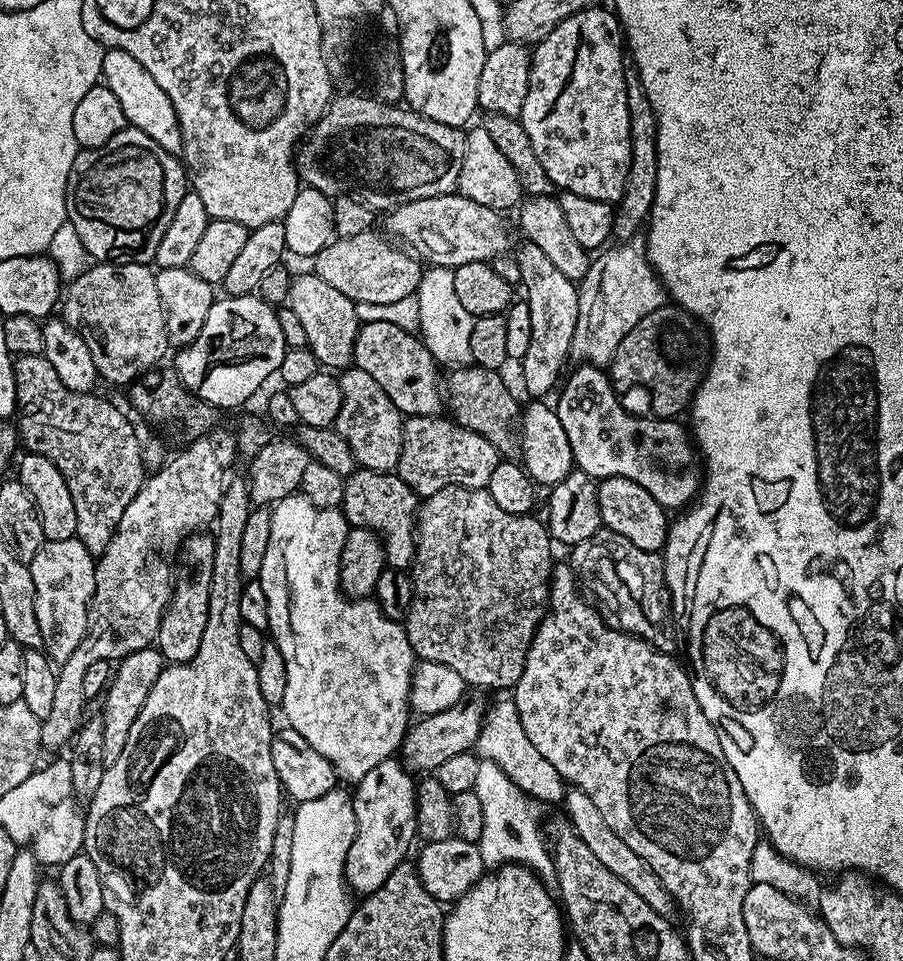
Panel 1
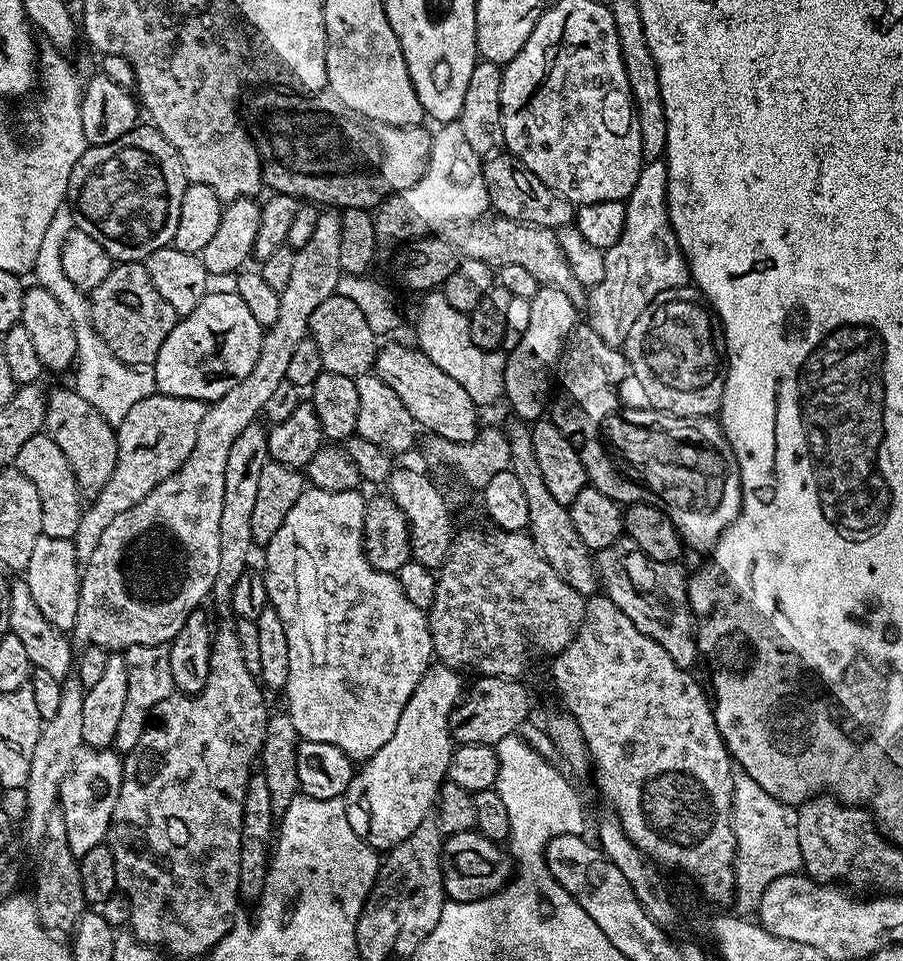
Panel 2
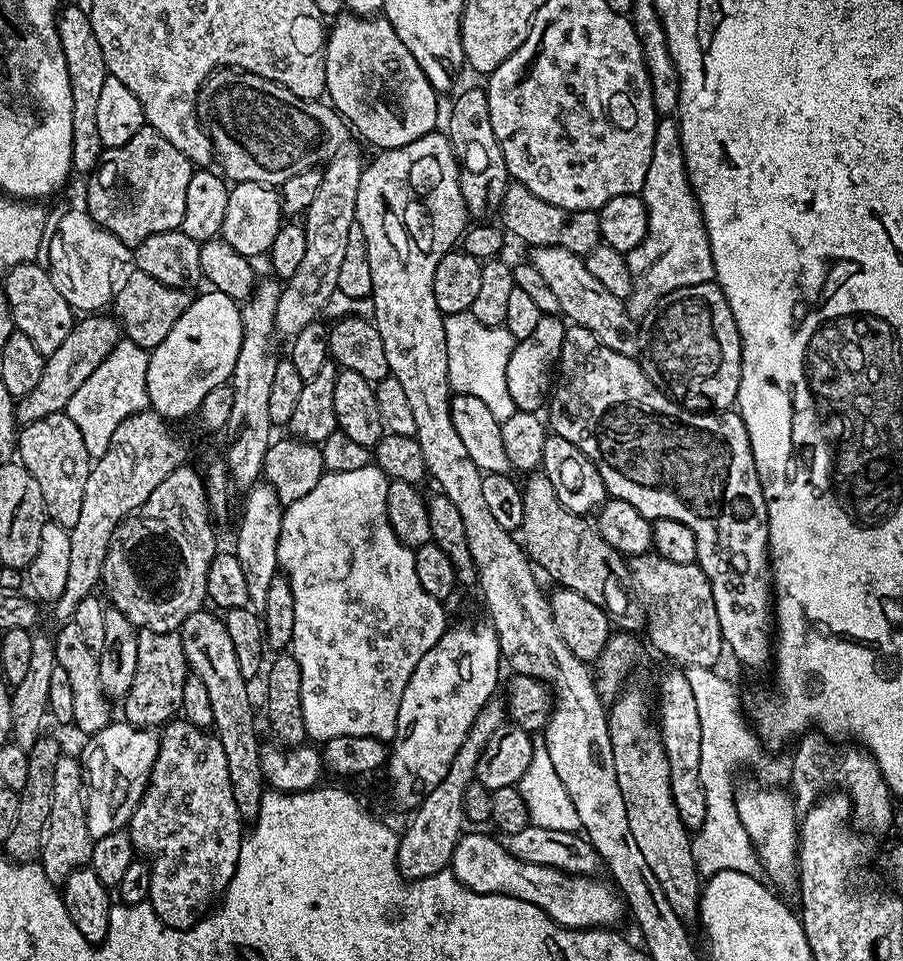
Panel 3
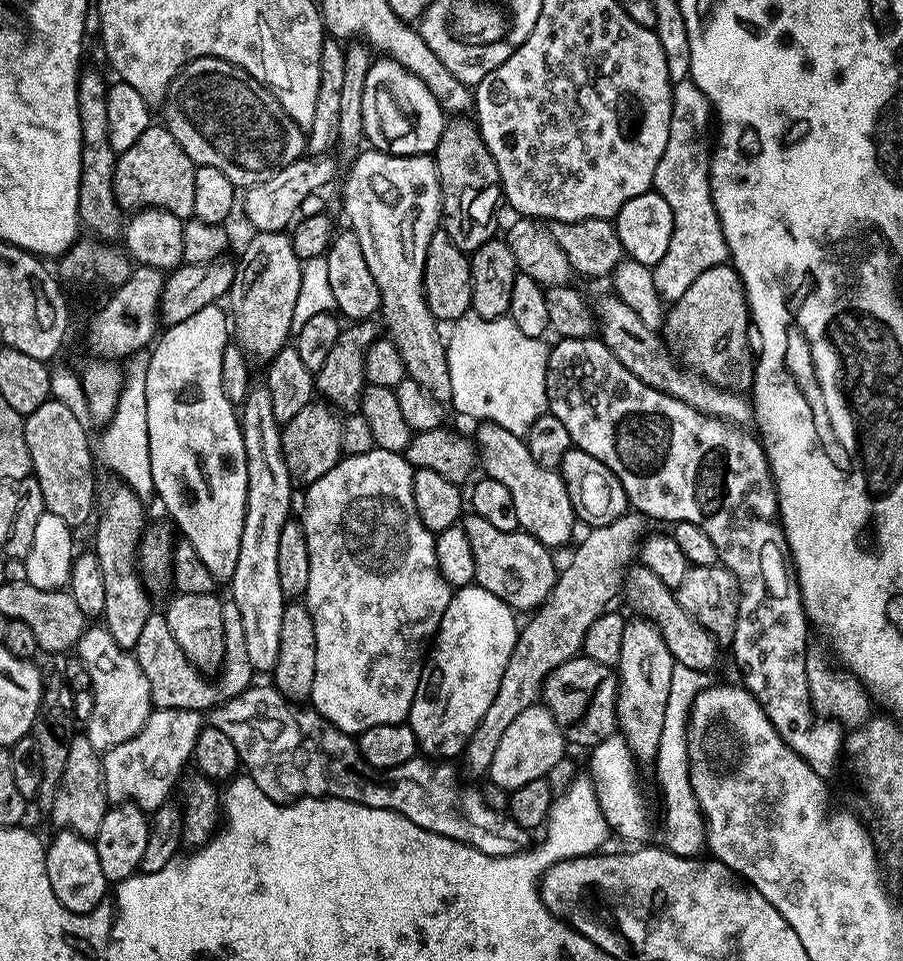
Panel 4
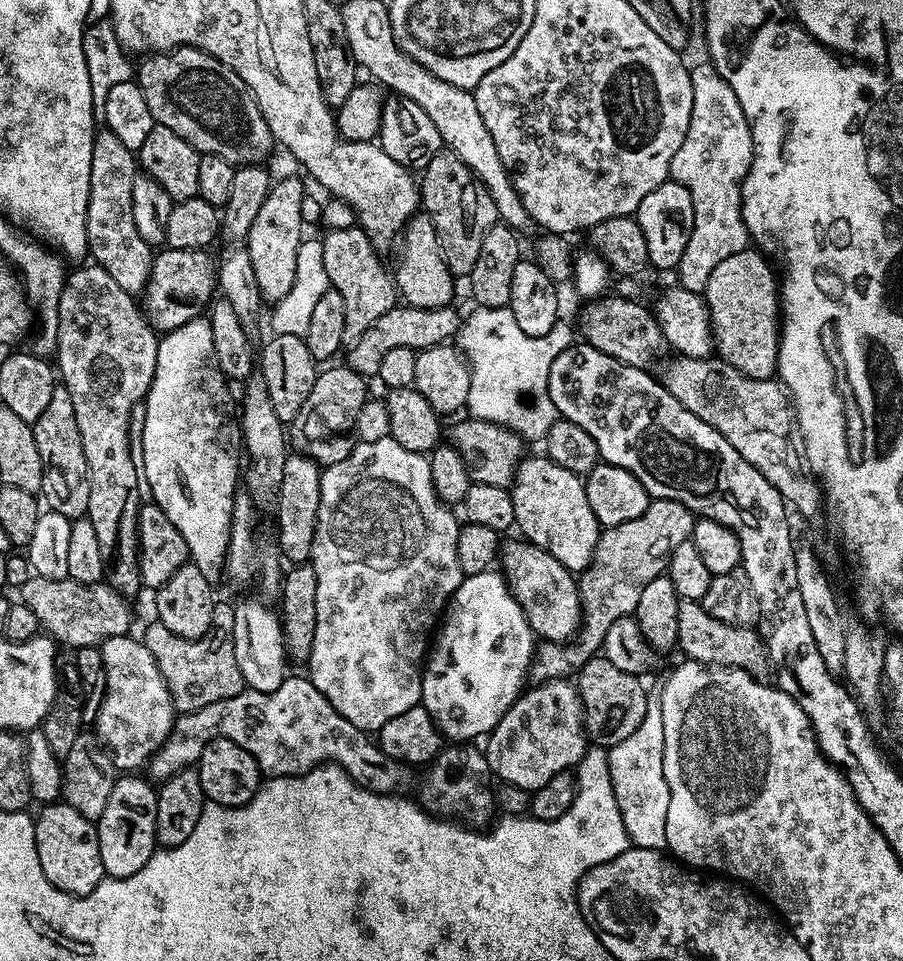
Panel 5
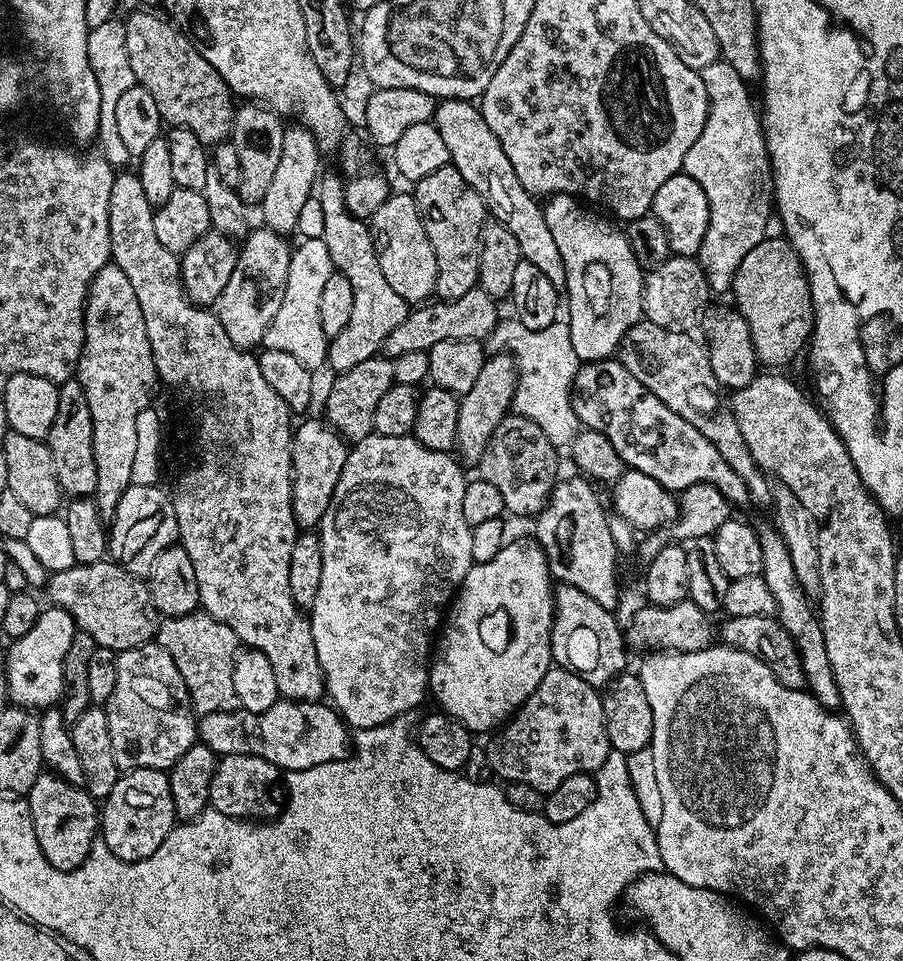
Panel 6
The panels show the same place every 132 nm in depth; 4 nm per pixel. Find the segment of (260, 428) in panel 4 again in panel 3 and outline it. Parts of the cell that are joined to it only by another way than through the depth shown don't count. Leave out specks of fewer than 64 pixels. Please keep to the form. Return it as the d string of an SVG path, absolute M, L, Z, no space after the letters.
M257 482L245 493L244 509L240 512L240 525L236 528L234 551L238 562L242 562L242 571L246 574L246 590L250 590L250 604L253 609L263 609L266 594L270 594L270 578L278 574L278 538L282 530L282 518L285 505L281 504L278 494L269 484Z

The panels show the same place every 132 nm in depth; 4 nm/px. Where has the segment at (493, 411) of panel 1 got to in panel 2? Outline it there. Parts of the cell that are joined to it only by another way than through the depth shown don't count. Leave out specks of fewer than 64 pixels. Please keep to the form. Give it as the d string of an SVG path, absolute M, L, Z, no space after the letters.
M516 418L513 424L506 428L510 452L512 454L512 466L510 471L522 482L522 491L526 493L526 503L530 505L530 518L528 519L527 533L536 544L536 549L554 566L556 573L570 585L576 592L592 594L598 588L598 573L594 563L593 553L578 538L578 530L574 530L574 522L570 522L570 514L567 507L550 494L546 482L542 478L542 469L538 467L538 457L534 454L534 438L532 428L525 421Z

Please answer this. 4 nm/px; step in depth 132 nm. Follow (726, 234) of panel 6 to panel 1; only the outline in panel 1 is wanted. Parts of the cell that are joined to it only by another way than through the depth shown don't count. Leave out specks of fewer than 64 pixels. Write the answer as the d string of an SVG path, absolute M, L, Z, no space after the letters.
M620 242L615 245L617 248L601 251L597 255L601 256L589 263L586 278L579 281L578 326L574 326L571 355L584 364L611 364L618 342L622 342L646 314L665 307L664 286L648 263L645 245L636 243Z

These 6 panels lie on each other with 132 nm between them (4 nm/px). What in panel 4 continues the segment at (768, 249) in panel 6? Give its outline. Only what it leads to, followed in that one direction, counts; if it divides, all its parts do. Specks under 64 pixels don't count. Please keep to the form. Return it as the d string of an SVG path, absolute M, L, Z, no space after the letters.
M725 262L714 266L710 270L706 270L702 274L698 274L698 278L694 278L694 282L690 282L690 290L686 290L686 294L682 294L682 298L671 301L670 307L667 311L672 315L672 322L682 322L682 316L686 320L686 314L690 314L690 322L692 322L692 312L698 312L700 310L700 342L684 342L684 350L686 350L686 362L694 362L694 366L704 366L704 372L708 374L708 381L714 386L719 388L725 388L727 392L739 392L743 393L745 390L751 389L752 387L752 373L754 371L754 348L748 345L748 332L750 336L750 313L748 310L748 299L744 293L744 284L740 280L740 276L736 273L736 269L732 267L731 263Z

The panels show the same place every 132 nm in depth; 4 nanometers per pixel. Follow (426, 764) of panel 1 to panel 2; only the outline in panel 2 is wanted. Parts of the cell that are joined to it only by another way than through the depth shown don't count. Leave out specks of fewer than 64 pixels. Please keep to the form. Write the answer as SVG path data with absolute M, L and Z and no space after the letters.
M481 676L470 691L457 703L450 717L452 738L461 744L495 744L507 735L519 733L528 719L532 700L519 679L511 676Z

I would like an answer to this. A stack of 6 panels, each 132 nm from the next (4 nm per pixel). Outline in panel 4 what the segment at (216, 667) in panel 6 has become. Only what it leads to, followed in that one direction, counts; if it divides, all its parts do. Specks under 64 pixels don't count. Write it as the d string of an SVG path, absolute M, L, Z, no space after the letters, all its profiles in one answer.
M153 614L146 618L146 626L139 636L134 655L142 674L146 674L146 682L150 682L150 698L158 708L174 710L190 710L191 712L207 713L215 709L221 701L237 696L253 687L254 673L250 666L250 658L246 655L246 634L242 631L242 618L235 614L224 617L224 663L218 673L220 681L211 684L209 677L200 672L182 654L178 642L174 642L174 634L170 634L170 626L166 626L163 614Z

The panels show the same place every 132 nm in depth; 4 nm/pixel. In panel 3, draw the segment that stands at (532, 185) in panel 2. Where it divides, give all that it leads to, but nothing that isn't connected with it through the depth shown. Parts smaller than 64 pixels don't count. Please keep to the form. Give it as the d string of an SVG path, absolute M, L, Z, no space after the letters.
M515 182L509 183L508 189L504 192L498 220L509 237L517 236L522 243L532 248L560 246L562 250L570 250L574 254L585 257L590 250L594 250L602 242L599 211L571 212L565 208L550 206L550 202L542 202L542 198L530 194L526 186Z

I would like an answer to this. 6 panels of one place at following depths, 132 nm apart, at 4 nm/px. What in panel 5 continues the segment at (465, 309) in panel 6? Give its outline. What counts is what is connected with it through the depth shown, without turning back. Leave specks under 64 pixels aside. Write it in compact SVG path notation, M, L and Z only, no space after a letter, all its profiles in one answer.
M401 303L395 308L386 310L386 314L382 314L382 318L378 318L378 322L374 326L370 326L370 330L366 330L366 334L351 341L350 347L347 349L347 352L349 351L348 360L346 360L347 367L354 369L362 377L372 378L379 373L382 357L398 346L421 350L451 341L459 333L462 323L461 313L456 313L454 309L455 307L452 306L416 308L412 304Z

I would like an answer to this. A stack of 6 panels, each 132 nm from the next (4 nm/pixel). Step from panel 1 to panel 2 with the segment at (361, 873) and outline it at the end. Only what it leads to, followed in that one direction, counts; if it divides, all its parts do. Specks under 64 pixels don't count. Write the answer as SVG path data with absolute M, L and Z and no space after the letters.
M429 667L410 702L406 702L406 710L402 710L390 742L363 761L353 775L346 793L346 814L352 817L356 833L364 837L371 848L391 850L410 838L423 820L429 819L431 812L428 811L431 808L433 811L437 803L452 757L450 717L465 691L460 676L463 675L455 668Z

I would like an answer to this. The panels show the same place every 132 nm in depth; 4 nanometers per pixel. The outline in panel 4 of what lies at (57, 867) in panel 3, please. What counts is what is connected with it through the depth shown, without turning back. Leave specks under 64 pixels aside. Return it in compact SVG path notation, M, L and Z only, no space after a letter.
M86 734L73 735L70 742L70 754L66 758L66 770L56 783L54 802L50 809L52 820L60 830L77 832L79 836L94 838L102 830L102 818L108 812L110 801L104 793L104 761L102 754L90 746Z

